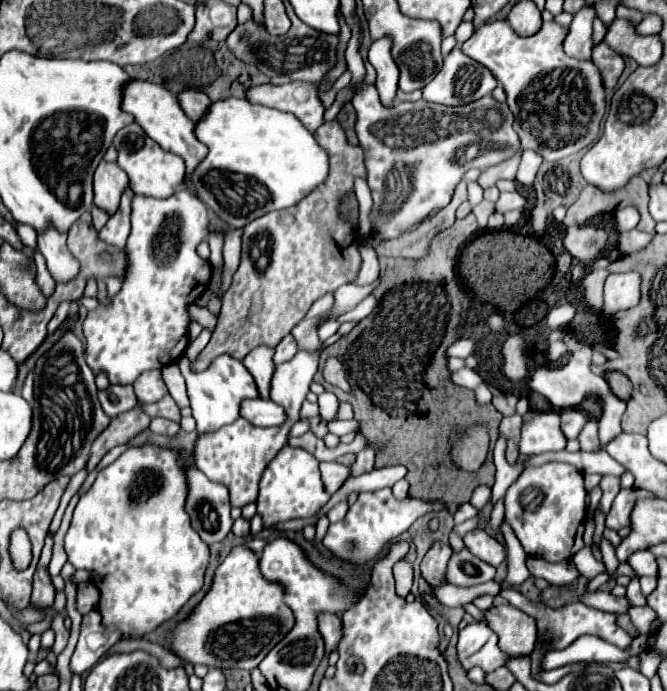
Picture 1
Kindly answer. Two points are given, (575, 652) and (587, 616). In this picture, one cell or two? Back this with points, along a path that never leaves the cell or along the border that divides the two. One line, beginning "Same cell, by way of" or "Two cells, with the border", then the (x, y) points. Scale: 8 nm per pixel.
Two cells, with the border (549, 650), (565, 649), (580, 635), (585, 634), (597, 635), (604, 639), (604, 641), (608, 641), (608, 643), (626, 650), (630, 648), (633, 638)

